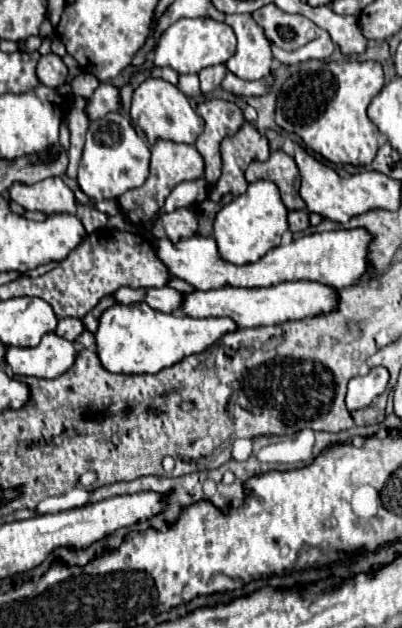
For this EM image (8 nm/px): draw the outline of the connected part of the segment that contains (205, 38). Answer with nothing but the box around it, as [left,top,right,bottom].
[153,19,237,73]

